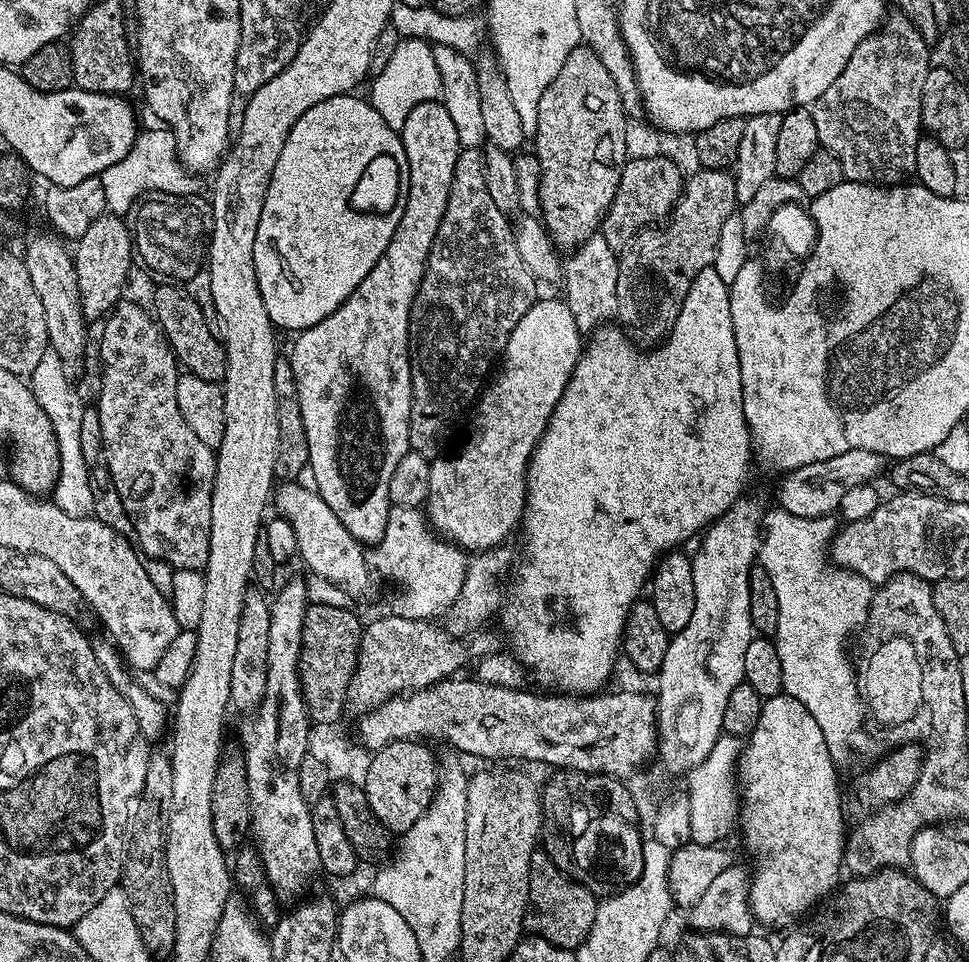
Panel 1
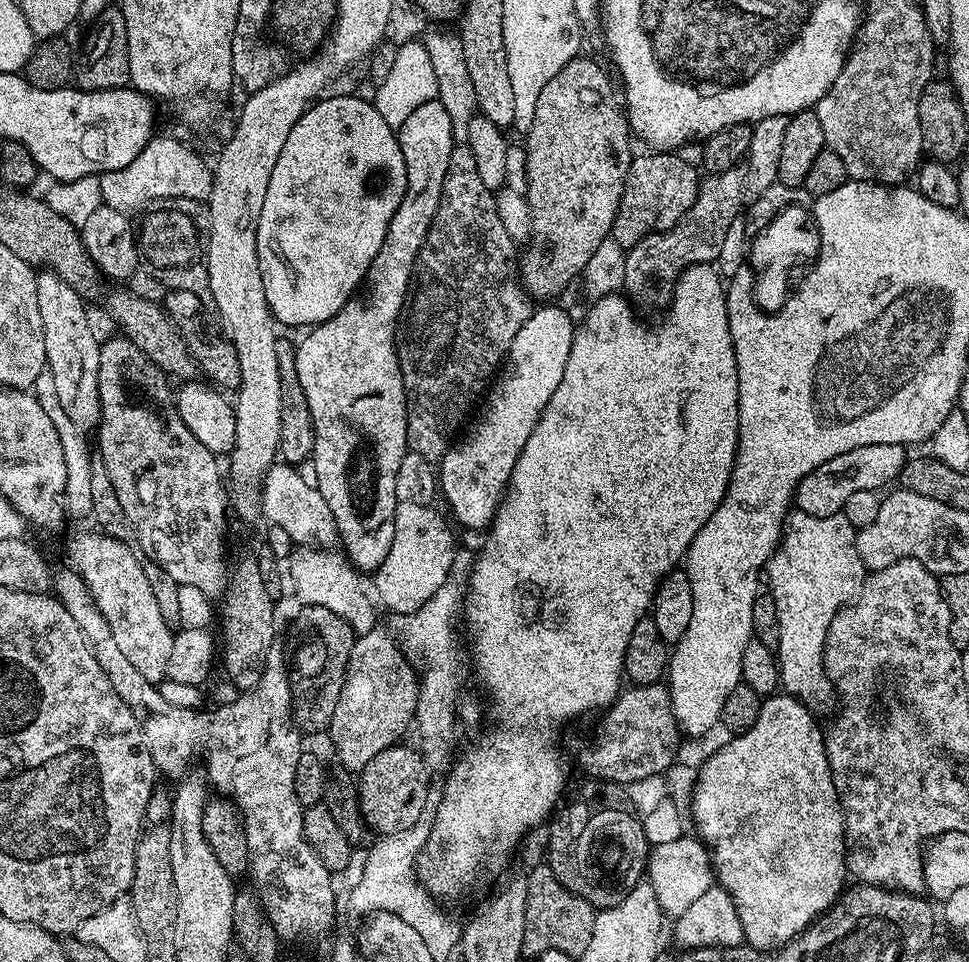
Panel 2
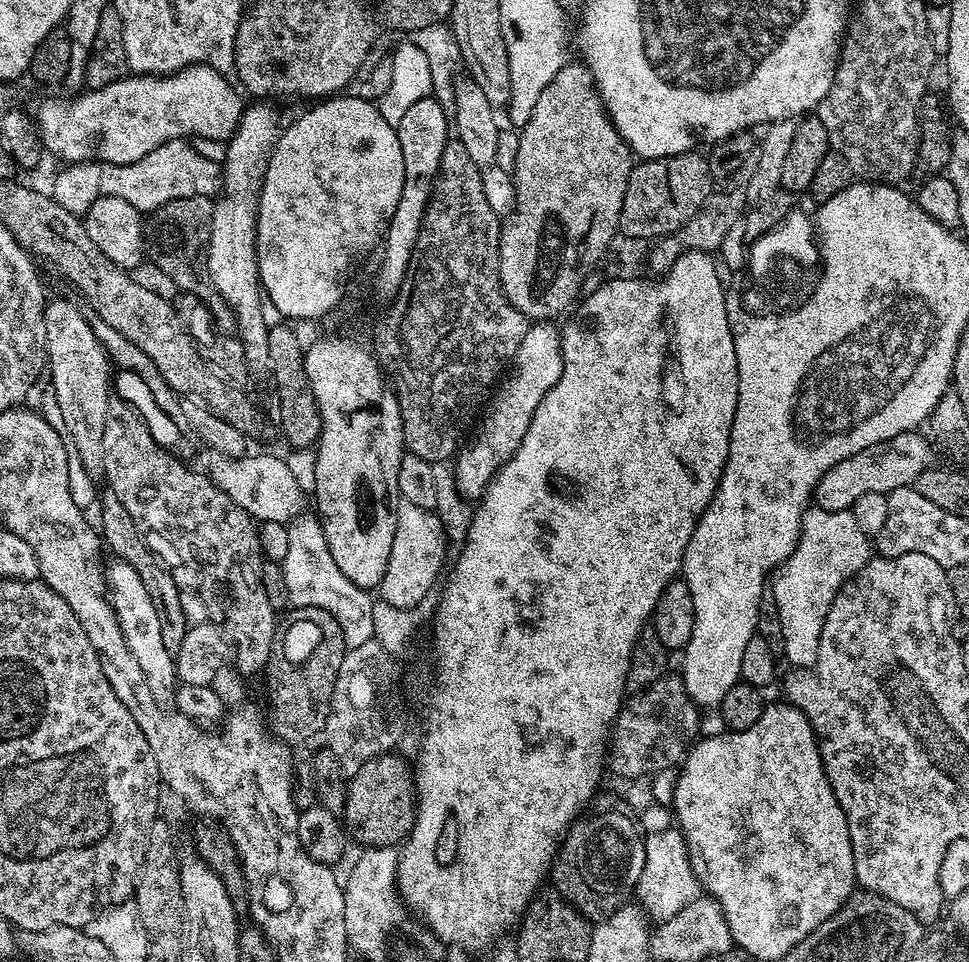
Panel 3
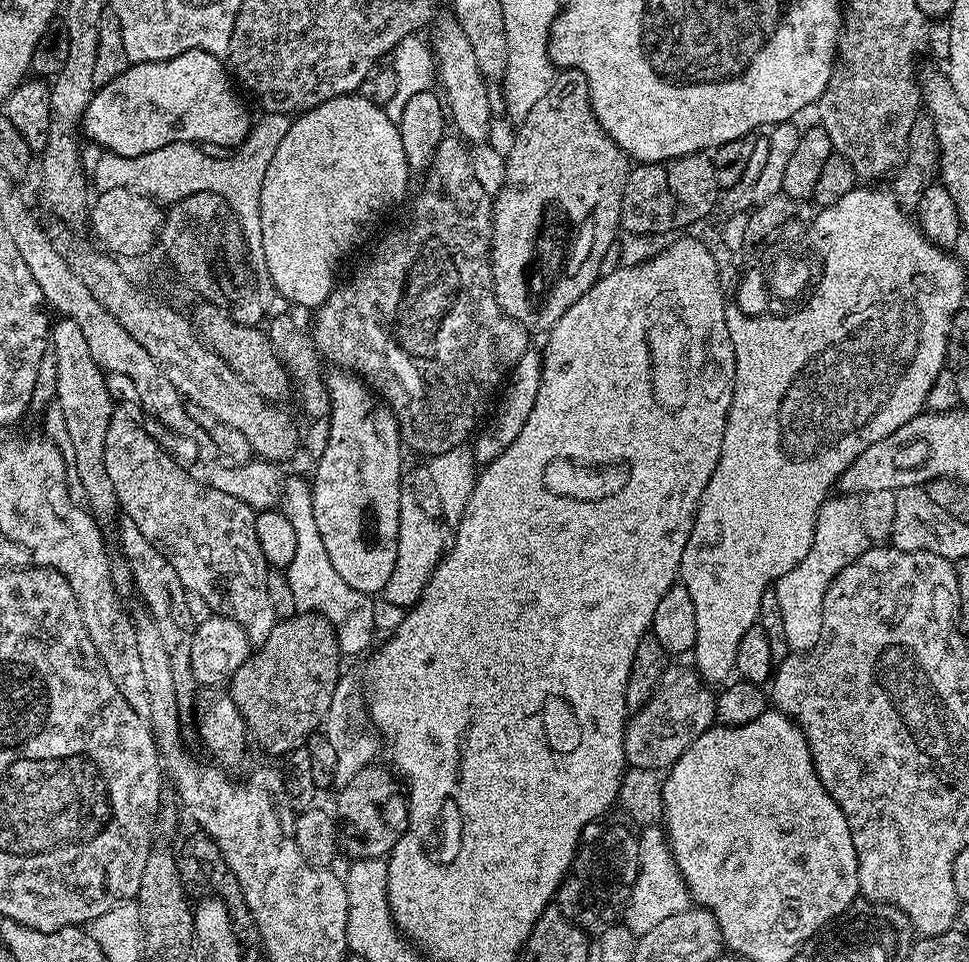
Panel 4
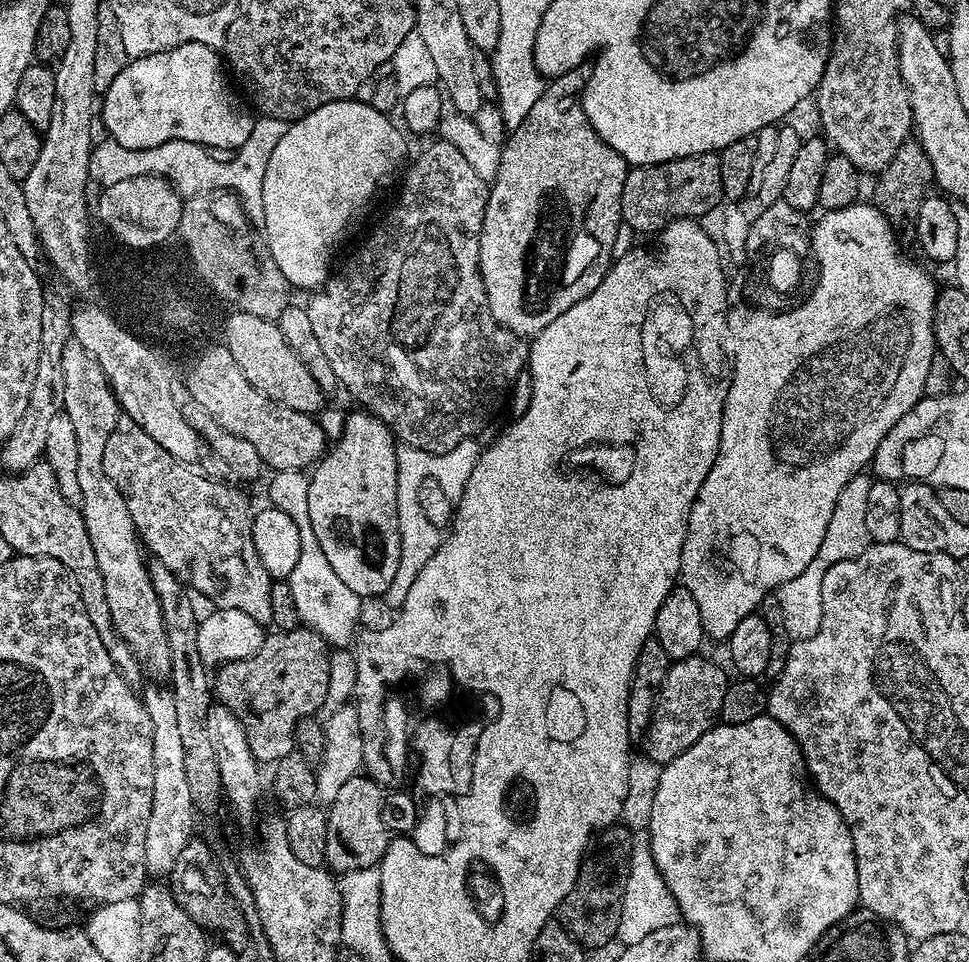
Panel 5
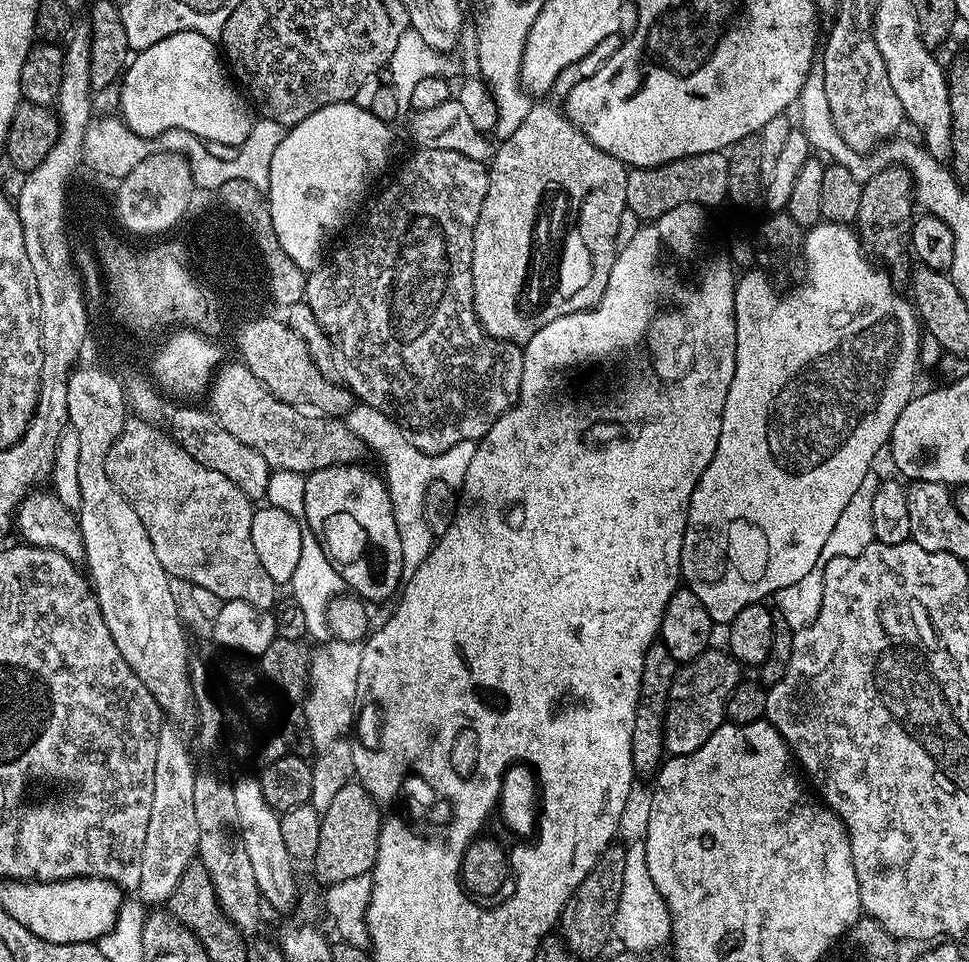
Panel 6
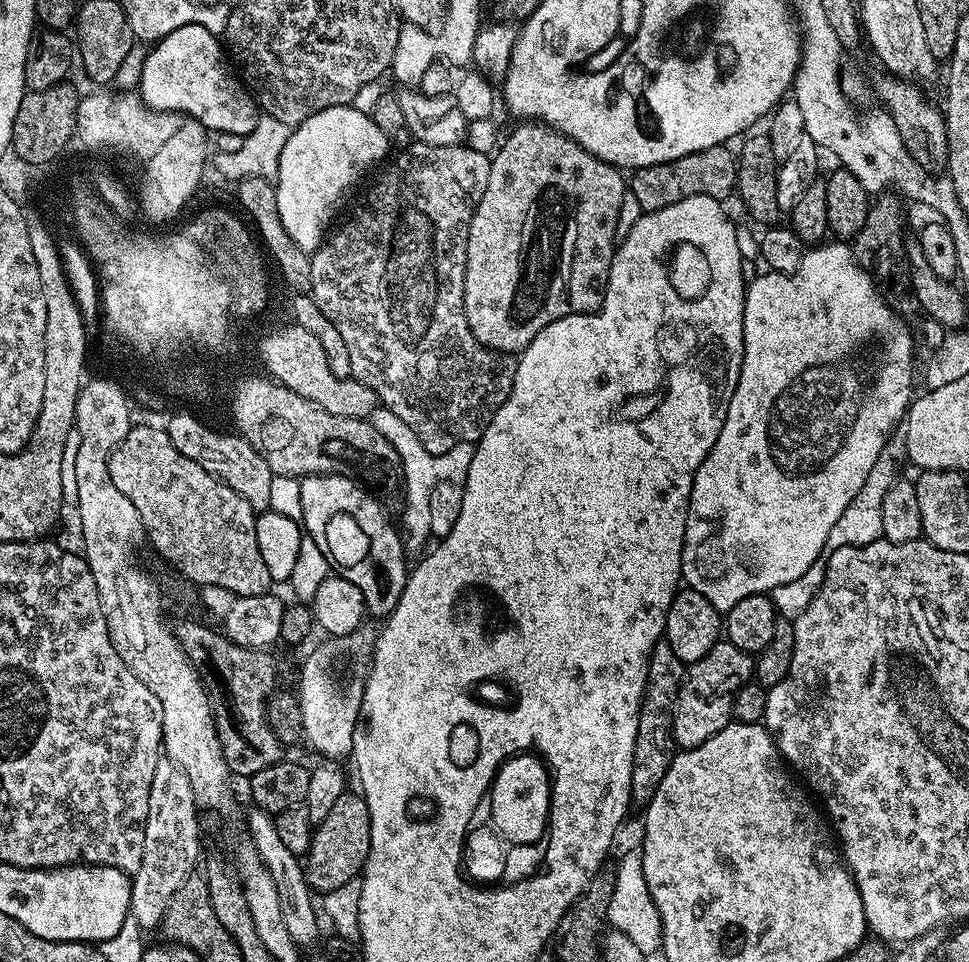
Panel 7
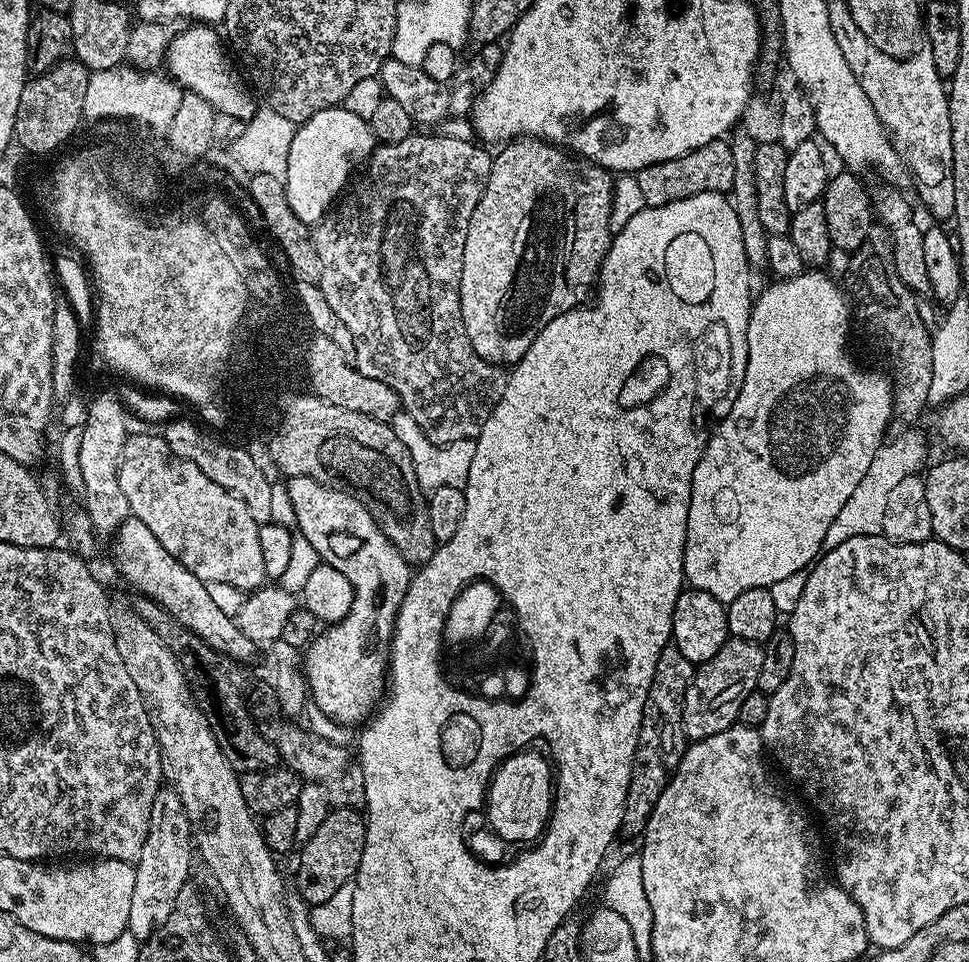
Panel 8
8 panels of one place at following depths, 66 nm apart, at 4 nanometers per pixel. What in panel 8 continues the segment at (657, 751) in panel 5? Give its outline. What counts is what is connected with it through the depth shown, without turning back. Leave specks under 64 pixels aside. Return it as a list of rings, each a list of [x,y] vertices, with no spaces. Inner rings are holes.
[[[734,636],[724,643],[722,650],[718,650],[718,654],[714,654],[714,658],[710,658],[695,669],[692,684],[686,690],[684,705],[682,706],[684,734],[689,741],[710,738],[710,734],[718,734],[737,723],[742,702],[749,694],[757,691],[756,683],[758,682],[758,673],[762,671],[763,657],[764,649],[761,645]]]

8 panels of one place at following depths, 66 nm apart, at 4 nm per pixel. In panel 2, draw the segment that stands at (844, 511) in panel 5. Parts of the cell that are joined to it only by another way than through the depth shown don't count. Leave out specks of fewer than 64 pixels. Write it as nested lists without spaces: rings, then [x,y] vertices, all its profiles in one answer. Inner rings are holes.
[[[799,510],[789,511],[780,544],[766,565],[767,587],[778,610],[780,683],[787,695],[813,705],[824,704],[834,696],[832,682],[824,673],[828,623],[844,605],[855,600],[866,579],[855,545],[856,533],[842,514],[818,518]]]

